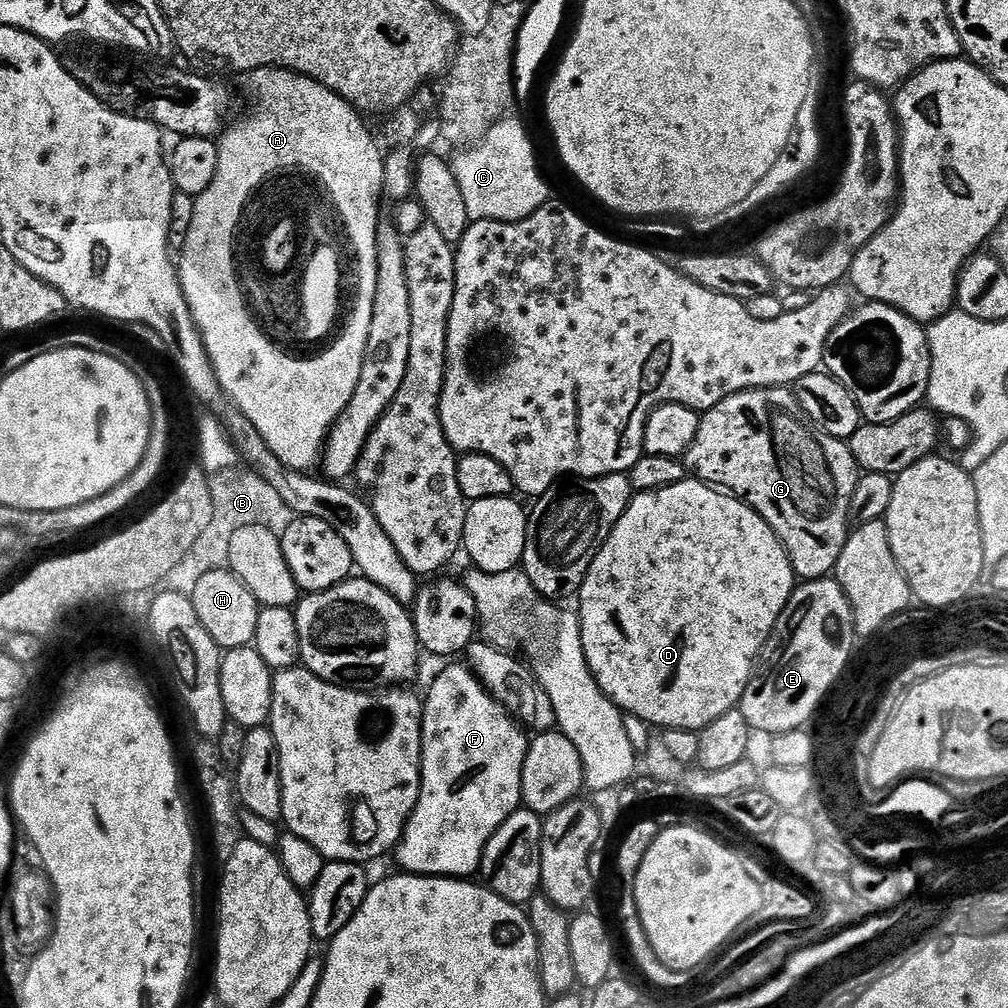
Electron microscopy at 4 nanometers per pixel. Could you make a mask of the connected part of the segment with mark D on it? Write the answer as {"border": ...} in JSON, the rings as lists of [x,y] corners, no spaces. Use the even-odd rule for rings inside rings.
{"border":[[[685,478],[682,482],[666,486],[662,490],[635,493],[632,501],[628,503],[626,514],[622,514],[610,538],[606,538],[602,550],[598,550],[578,593],[580,633],[586,662],[600,689],[616,703],[617,708],[645,720],[650,726],[656,727],[657,724],[660,730],[680,728],[683,732],[699,733],[707,724],[739,705],[749,680],[754,676],[752,663],[760,651],[760,655],[765,651],[769,643],[768,635],[775,630],[776,623],[782,620],[784,607],[787,606],[797,584],[798,577],[792,570],[788,551],[776,537],[776,531],[737,496],[695,478]]]}

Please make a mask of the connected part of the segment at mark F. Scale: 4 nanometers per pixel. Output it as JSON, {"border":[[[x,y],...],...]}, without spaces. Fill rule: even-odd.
{"border":[[[461,664],[442,669],[429,686],[428,696],[423,697],[424,753],[420,756],[420,797],[404,828],[404,837],[394,849],[394,857],[404,867],[401,869],[414,876],[468,878],[479,873],[484,847],[506,818],[513,816],[522,804],[522,770],[530,736],[480,683],[472,669]]]}

